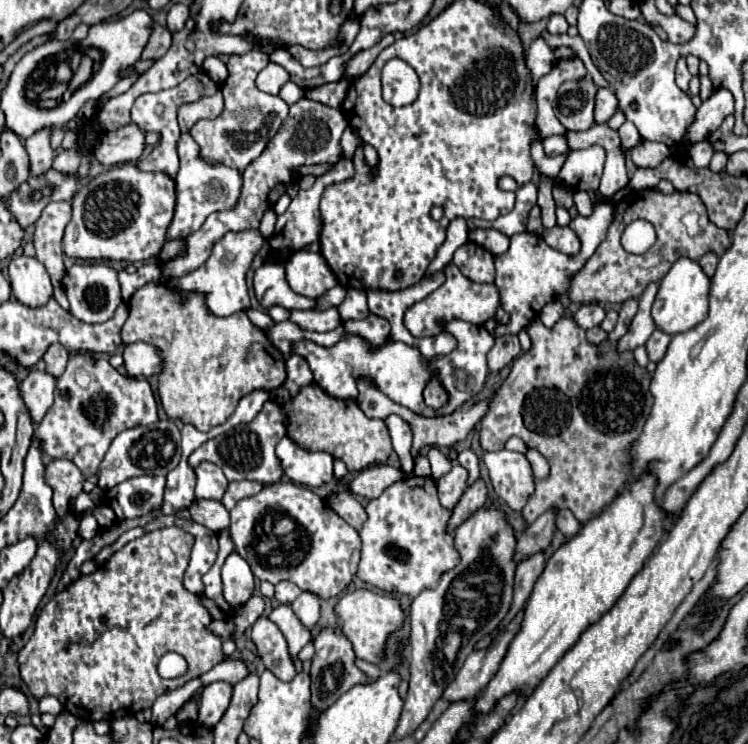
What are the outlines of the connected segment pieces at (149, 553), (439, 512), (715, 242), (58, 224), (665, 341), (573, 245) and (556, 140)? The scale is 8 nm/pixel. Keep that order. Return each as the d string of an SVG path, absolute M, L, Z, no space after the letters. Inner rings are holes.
M162 528L144 534L120 548L106 566L90 576L80 576L68 590L56 594L40 612L34 634L18 652L20 678L30 694L40 700L54 696L66 712L84 720L114 720L150 708L154 700L166 692L184 686L188 680L208 672L224 660L222 640L210 634L206 626L212 622L200 598L182 586L182 576L188 566L192 536L180 528ZM176 652L186 658L188 670L176 680L164 680L156 672L160 656Z
M412 476L408 480L388 486L380 494L380 498L368 502L366 514L368 514L368 520L360 530L362 556L360 556L360 564L358 564L358 572L356 572L358 578L364 580L366 584L372 584L390 594L406 594L406 596L416 598L422 590L434 588L436 582L440 580L440 574L452 570L460 562L460 558L454 550L452 534L446 532L446 524L448 524L448 518L452 512L444 510L440 506L436 484L432 478Z
M634 190L630 192L620 204L616 204L614 208L614 220L608 228L608 236L606 240L596 248L596 252L592 254L592 258L584 264L584 268L580 272L576 272L570 280L570 288L568 288L568 298L572 302L578 304L588 304L588 302L624 302L628 298L640 298L640 294L651 282L660 282L660 278L664 278L664 274L670 270L670 266L684 254L690 260L698 260L702 258L706 252L714 252L716 256L722 256L728 248L732 246L730 234L718 226L714 226L708 220L706 208L700 200L698 194L694 192L674 192L674 194L662 194L656 190ZM688 212L698 212L700 214L700 226L702 226L702 234L690 238L686 234L684 224L680 222L680 218ZM638 218L646 218L648 222L652 222L654 226L658 226L658 240L656 244L650 248L650 252L646 254L628 254L622 246L620 246L620 236L624 232L624 228Z
M52 202L42 210L42 216L36 220L36 258L46 266L56 294L62 292L62 276L66 270L62 264L62 236L66 224L70 222L70 216L70 202Z
M654 330L654 332L652 332L652 336L650 336L650 338L648 338L648 342L646 342L648 358L650 358L652 362L656 362L656 364L658 364L658 362L664 358L664 354L666 354L668 344L670 344L670 336L668 336L668 334L664 334L664 332L660 332L660 330Z
M560 226L546 228L542 238L548 246L560 250L560 252L578 252L580 250L580 240L568 226L564 226L564 228L560 228Z
M548 136L548 138L542 140L542 144L544 144L546 156L556 156L556 154L562 154L562 152L570 152L564 136Z

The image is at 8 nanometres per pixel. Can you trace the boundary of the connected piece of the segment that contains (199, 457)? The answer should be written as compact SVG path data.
M268 400L262 406L262 410L258 412L256 420L252 420L248 424L240 424L230 434L220 434L216 438L204 442L200 448L196 448L188 458L188 466L196 468L200 462L208 460L208 462L214 462L216 466L220 466L228 480L258 480L262 484L274 484L284 476L280 460L274 452L276 444L284 436L286 436L286 424L284 424L282 406L274 400Z

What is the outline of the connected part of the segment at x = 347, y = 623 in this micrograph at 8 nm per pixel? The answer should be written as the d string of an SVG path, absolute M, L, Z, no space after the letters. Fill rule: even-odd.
M354 590L344 594L336 602L334 612L338 616L338 630L352 642L356 658L372 662L372 664L382 660L386 636L390 636L390 632L400 628L404 622L404 612L400 604L392 596L378 594L372 590Z

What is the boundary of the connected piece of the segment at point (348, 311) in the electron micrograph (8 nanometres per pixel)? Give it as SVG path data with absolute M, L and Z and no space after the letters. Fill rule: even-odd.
M348 290L344 302L340 306L336 306L340 318L346 320L362 320L370 314L368 304L366 304L366 292L364 290Z

